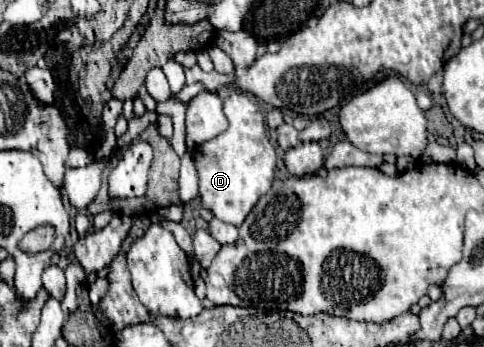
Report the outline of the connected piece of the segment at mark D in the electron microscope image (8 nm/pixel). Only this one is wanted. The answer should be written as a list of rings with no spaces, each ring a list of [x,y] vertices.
[[[233,92],[225,98],[223,108],[229,118],[227,132],[199,144],[193,152],[193,162],[199,176],[199,198],[203,208],[213,212],[215,218],[239,226],[255,202],[269,192],[275,178],[273,168],[277,164],[277,154],[269,142],[265,118],[257,102],[247,94]]]

